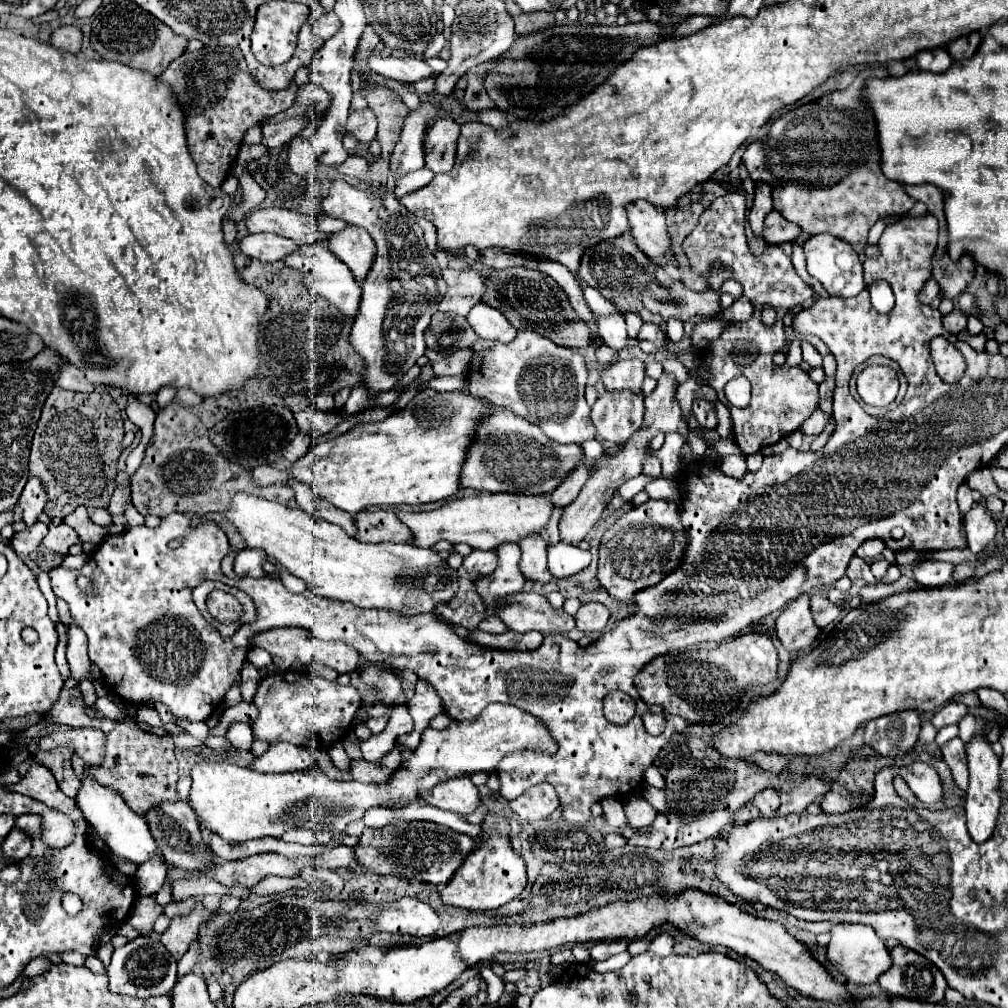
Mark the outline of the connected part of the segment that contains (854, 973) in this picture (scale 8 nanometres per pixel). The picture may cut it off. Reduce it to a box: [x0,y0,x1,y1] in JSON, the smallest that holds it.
[826,923,892,985]

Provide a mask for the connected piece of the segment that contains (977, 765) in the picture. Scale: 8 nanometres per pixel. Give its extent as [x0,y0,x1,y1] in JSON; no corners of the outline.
[964,733,1000,843]

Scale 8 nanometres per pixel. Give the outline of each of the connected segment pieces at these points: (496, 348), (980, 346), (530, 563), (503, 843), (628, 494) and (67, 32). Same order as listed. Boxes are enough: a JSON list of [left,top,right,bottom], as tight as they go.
[[468,331,596,443],[958,331,986,351],[518,533,552,583],[440,815,526,911],[618,477,652,501],[52,27,82,53]]

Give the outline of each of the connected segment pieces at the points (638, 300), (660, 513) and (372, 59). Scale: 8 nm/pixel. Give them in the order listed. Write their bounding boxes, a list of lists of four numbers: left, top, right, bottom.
[[576,235,722,323],[598,501,686,603],[368,51,432,85]]

